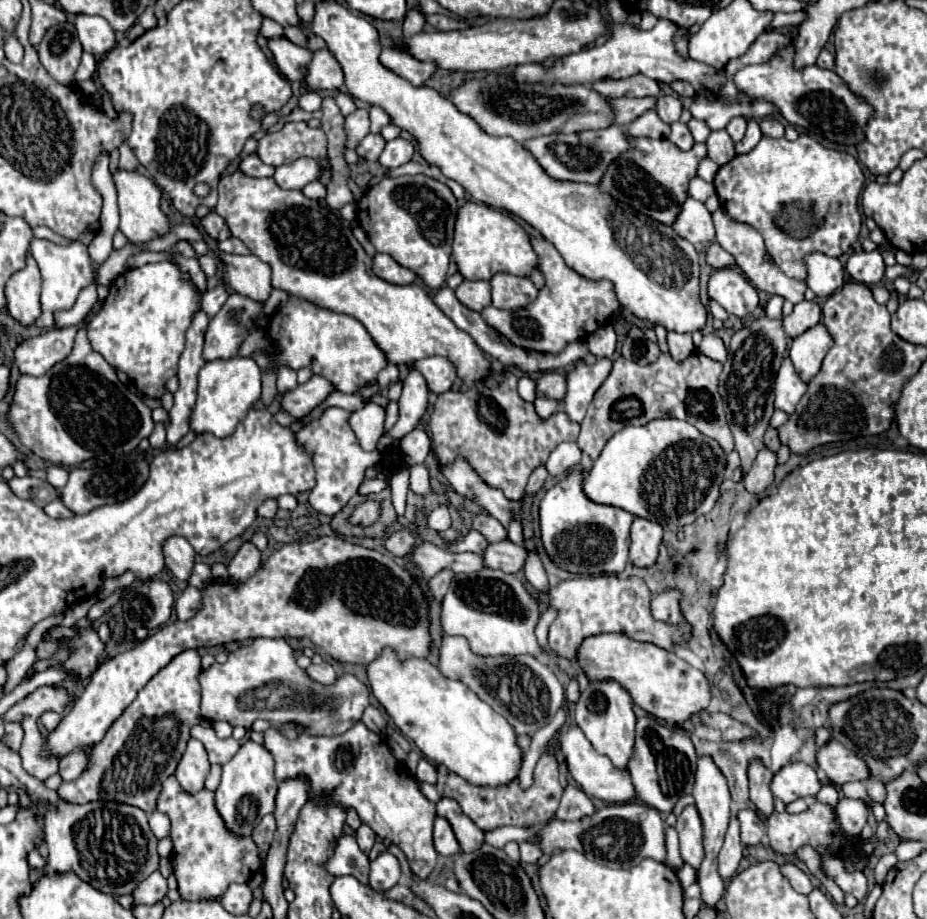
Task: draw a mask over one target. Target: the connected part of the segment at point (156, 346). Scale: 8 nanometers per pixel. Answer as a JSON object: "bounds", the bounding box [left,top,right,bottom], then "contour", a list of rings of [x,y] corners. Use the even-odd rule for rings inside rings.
{"bounds":[88,263,200,399],"contour":[[[150,263],[138,269],[128,269],[112,281],[110,295],[88,323],[88,339],[94,351],[98,351],[116,371],[124,371],[140,393],[152,399],[160,399],[166,393],[166,381],[178,371],[178,359],[186,343],[184,335],[198,311],[200,293],[194,283],[188,283],[188,279],[182,277],[174,263]]]}

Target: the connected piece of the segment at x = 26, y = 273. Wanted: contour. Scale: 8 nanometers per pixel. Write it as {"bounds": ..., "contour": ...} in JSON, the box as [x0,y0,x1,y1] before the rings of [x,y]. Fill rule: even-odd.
{"bounds":[6,255,42,327],"contour":[[[32,255],[26,259],[26,267],[14,273],[6,285],[8,313],[24,327],[32,327],[42,313],[40,309],[40,271]]]}

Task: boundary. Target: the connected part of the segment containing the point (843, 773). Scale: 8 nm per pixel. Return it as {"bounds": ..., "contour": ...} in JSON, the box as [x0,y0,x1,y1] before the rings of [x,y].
{"bounds":[818,741,870,785],"contour":[[[830,741],[818,751],[818,765],[828,775],[828,779],[838,785],[870,777],[866,761],[858,759],[858,755],[842,747],[838,741]]]}

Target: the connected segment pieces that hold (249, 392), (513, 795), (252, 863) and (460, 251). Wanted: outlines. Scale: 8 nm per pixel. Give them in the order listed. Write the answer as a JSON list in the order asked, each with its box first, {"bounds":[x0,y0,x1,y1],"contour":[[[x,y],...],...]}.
[{"bounds":[190,357,262,437],"contour":[[[230,357],[230,359],[214,359],[208,361],[200,369],[198,379],[198,399],[190,417],[190,429],[200,433],[214,433],[216,437],[232,435],[236,425],[246,417],[246,411],[260,401],[260,381],[262,371],[252,357]]]},{"bounds":[436,749,564,833],"contour":[[[546,749],[534,769],[534,783],[528,789],[520,787],[520,781],[510,781],[502,787],[478,787],[478,785],[470,785],[466,783],[462,777],[458,777],[456,773],[448,771],[446,767],[438,765],[438,783],[436,789],[444,795],[450,797],[454,801],[458,801],[458,805],[462,807],[462,811],[486,833],[486,831],[494,831],[496,827],[502,825],[518,825],[518,827],[534,827],[534,825],[542,825],[548,823],[550,819],[554,819],[554,813],[558,809],[560,797],[564,793],[560,781],[558,781],[558,759],[554,749]]]},{"bounds":[158,777,262,901],"contour":[[[176,777],[164,781],[158,811],[166,813],[172,821],[170,839],[174,841],[174,877],[178,879],[178,891],[186,901],[210,901],[224,895],[230,883],[246,883],[256,871],[260,871],[262,861],[258,845],[250,835],[230,835],[226,823],[214,807],[214,793],[202,789],[198,793],[186,793]]]},{"bounds":[452,201,538,281],"contour":[[[466,201],[456,219],[452,257],[468,281],[490,281],[496,273],[512,273],[518,277],[530,277],[530,271],[538,267],[538,255],[532,249],[530,235],[508,213],[492,209],[484,203]]]}]

